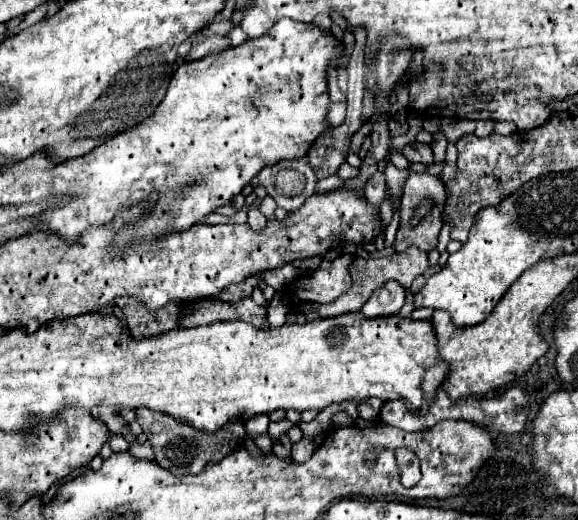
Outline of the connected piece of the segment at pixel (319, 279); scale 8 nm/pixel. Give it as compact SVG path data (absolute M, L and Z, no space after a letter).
M352 255L336 257L330 269L316 269L310 277L298 279L294 283L294 295L304 297L304 301L316 301L316 303L334 301L352 285L352 277L348 273L350 263Z

